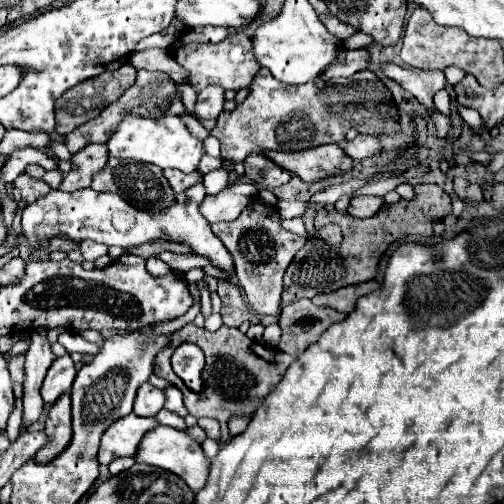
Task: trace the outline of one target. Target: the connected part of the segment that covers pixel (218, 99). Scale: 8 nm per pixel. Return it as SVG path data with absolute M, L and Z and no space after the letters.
M208 86L198 94L198 102L196 102L196 110L194 116L200 120L210 120L210 118L218 118L218 114L224 110L224 88L220 86Z

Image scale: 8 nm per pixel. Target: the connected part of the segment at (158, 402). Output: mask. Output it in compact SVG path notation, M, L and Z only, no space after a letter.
M142 384L136 394L134 414L138 416L156 416L164 408L164 392L152 384Z

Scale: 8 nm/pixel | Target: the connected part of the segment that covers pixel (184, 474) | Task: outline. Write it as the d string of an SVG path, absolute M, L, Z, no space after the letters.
M160 424L160 428L156 426L144 434L134 460L150 464L150 466L158 466L162 470L170 470L176 476L180 476L194 492L198 492L206 484L206 476L208 476L208 468L210 468L210 462L206 462L202 454L204 452L200 452L200 444L194 438L190 438L188 432L180 432L176 428L168 428L168 426Z

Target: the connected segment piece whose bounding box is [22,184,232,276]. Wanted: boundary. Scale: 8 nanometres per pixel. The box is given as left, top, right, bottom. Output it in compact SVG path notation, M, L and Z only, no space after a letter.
M196 184L186 192L188 200L184 204L174 204L168 208L168 212L160 212L158 216L152 216L148 212L140 212L132 208L126 200L122 200L116 194L98 194L92 188L76 190L76 192L62 192L62 190L50 190L46 196L38 198L36 202L28 204L22 212L22 228L26 238L34 244L34 248L40 248L42 242L48 242L56 232L68 234L72 240L94 240L106 246L136 246L150 240L166 238L172 242L184 242L192 248L194 254L208 256L214 266L226 270L232 276L232 256L228 256L228 250L220 242L218 236L210 230L208 220L200 214L200 204L206 196L204 186Z

